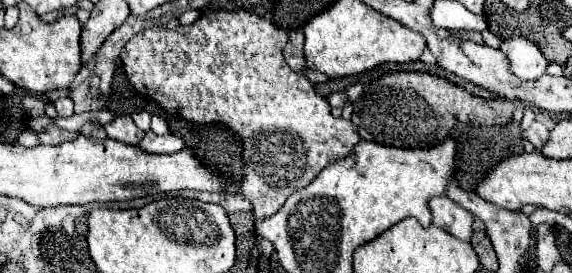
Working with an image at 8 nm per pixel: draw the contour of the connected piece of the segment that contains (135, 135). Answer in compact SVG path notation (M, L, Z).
M121 115L117 119L113 119L111 123L105 125L105 131L111 139L127 143L127 145L139 145L139 141L143 139L143 131L133 123L133 119L129 115Z

